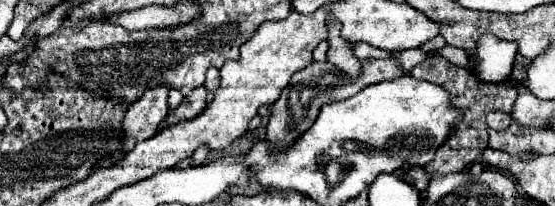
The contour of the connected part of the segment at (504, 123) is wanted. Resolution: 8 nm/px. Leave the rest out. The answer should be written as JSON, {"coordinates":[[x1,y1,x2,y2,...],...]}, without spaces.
{"coordinates":[[491,112,487,114,487,124,493,130,505,130,511,124,511,116,505,112]]}

